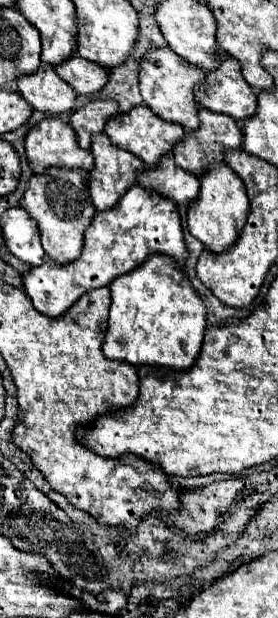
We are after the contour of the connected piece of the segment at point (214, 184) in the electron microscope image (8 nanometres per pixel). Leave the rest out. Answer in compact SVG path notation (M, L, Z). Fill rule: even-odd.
M227 164L217 166L217 170L209 170L205 178L201 178L201 190L199 196L189 204L187 210L187 226L189 232L203 242L207 250L215 250L221 254L223 250L229 250L237 238L243 226L247 224L247 214L249 214L249 198L245 192L245 186L237 174Z

